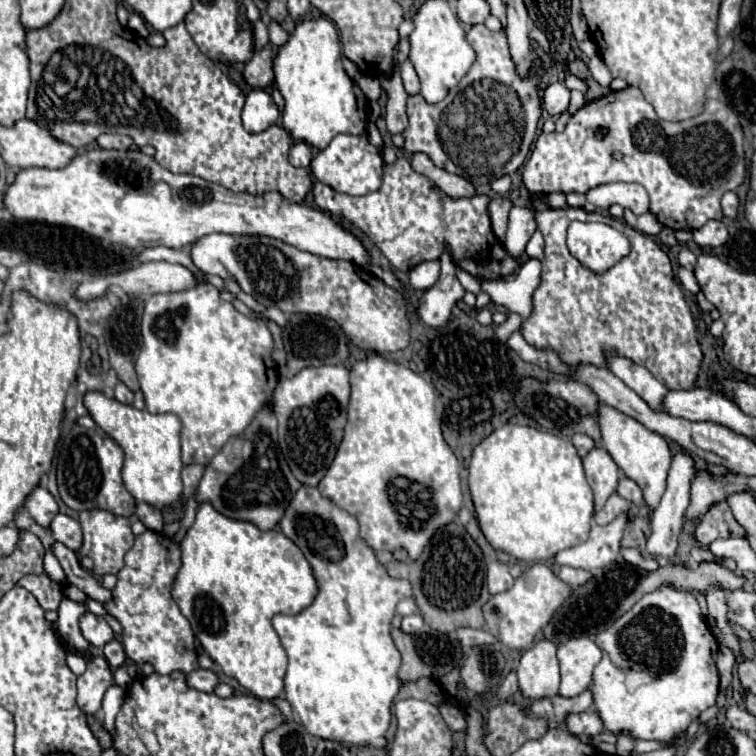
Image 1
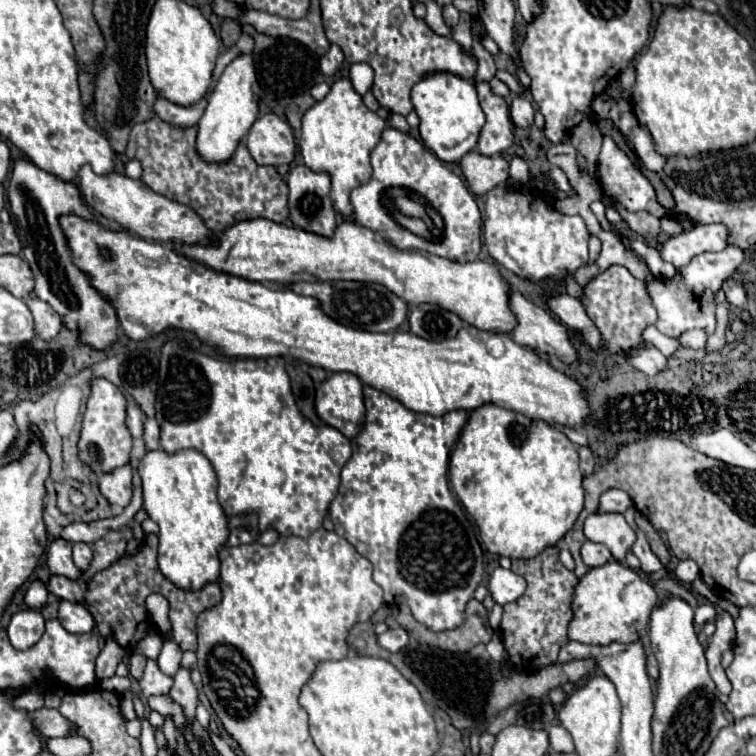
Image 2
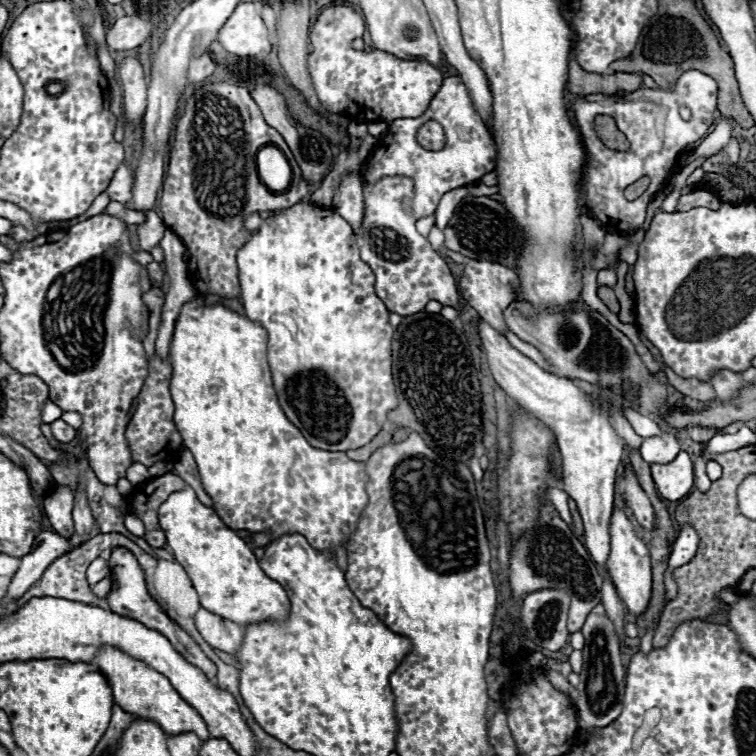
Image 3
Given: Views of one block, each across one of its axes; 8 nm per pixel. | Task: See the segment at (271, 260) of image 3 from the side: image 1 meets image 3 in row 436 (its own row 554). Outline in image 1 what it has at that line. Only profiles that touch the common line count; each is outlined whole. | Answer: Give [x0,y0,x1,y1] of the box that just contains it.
[272,486,412,748]

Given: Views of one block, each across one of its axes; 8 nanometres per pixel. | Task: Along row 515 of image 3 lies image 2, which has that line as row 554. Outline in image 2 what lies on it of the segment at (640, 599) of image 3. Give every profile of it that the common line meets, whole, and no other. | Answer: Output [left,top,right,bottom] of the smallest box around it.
[584,512,636,560]

